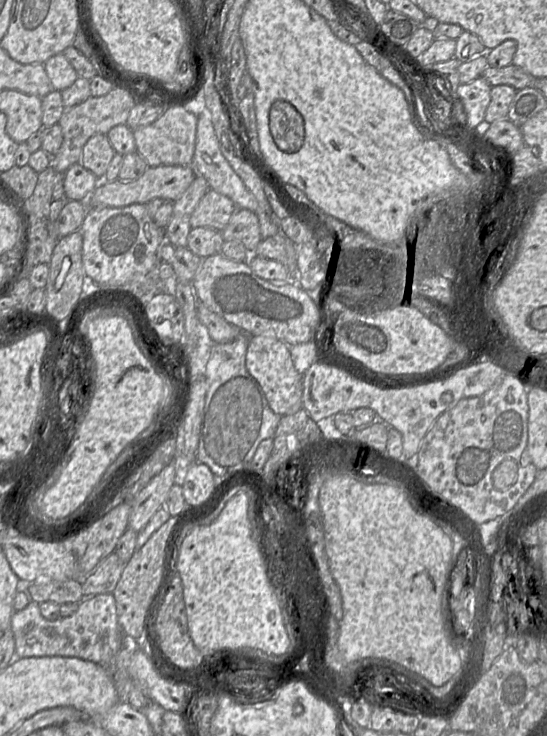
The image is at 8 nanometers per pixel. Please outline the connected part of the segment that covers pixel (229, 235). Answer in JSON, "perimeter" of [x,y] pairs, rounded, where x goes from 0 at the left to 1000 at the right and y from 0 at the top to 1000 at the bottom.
{"perimeter":[[[433,283],[404,317],[410,326],[439,327],[459,345],[479,326],[473,298],[450,283]]]}

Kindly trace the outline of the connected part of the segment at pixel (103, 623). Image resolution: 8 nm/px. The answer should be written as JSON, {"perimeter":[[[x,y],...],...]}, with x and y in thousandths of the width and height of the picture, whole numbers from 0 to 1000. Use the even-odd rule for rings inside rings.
{"perimeter":[[[205,806],[154,811],[135,834],[104,842],[82,841],[73,832],[71,819],[57,817],[42,829],[24,834],[20,856],[31,893],[141,893],[190,906],[207,904],[208,891],[221,882],[230,864],[218,849],[212,818]]]}

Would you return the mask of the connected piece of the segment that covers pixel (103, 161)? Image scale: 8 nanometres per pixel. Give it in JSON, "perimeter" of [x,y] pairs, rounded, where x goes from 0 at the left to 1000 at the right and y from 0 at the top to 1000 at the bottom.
{"perimeter":[[[190,182],[168,185],[154,197],[146,221],[176,240],[188,239],[210,211],[210,204]]]}

